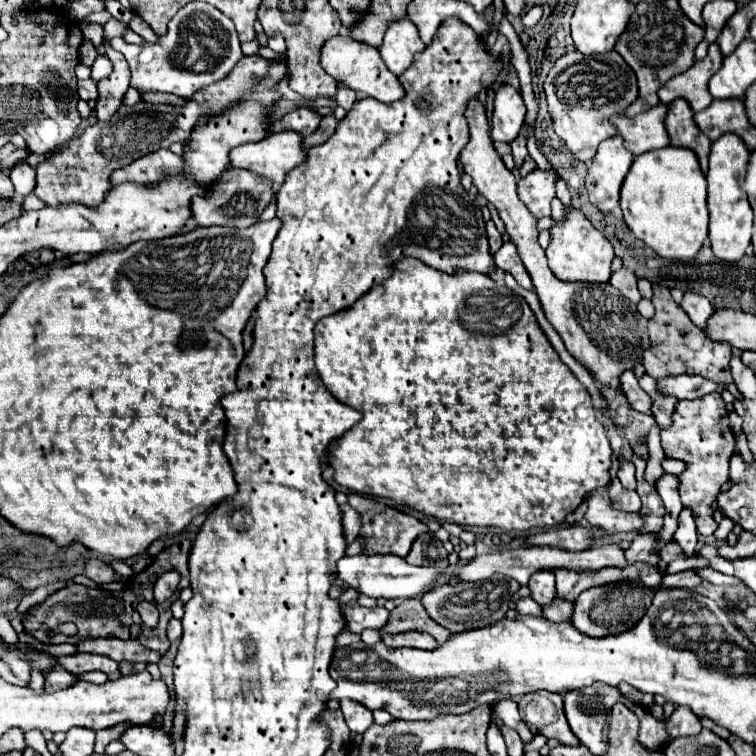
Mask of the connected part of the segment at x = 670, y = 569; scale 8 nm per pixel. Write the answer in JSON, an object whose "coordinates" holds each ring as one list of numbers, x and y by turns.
{"coordinates":[[691,557,686,559,677,559,671,561,667,566,667,573,673,574,686,571,692,568,705,567,709,564,705,558]]}

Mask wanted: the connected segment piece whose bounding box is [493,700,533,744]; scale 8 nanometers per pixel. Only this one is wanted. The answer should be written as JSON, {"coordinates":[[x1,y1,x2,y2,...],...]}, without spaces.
{"coordinates":[[501,700,499,704,493,706,493,714,497,714,505,722,505,726,513,728,521,736,523,744,527,744,527,742,533,740,533,732,527,728,527,724,519,716,517,702,513,702,513,700]]}

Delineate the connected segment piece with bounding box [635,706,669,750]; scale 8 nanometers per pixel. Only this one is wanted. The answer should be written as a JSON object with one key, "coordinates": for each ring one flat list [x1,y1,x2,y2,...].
{"coordinates":[[637,708,635,712,639,716,639,740,643,746,651,750,661,750,661,746,667,744,669,736,665,734,665,724,661,720,655,720,647,710]]}

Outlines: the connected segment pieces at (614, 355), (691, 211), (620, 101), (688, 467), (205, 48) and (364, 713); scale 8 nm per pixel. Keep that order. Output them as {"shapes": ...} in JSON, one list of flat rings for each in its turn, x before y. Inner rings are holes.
{"shapes":[[[471,98,467,106,467,122,471,128,471,140,461,150,463,172,471,176,479,194,483,194,497,210,501,220,507,226,507,234,511,242,517,246,517,252,533,280,537,290,541,308,547,320,561,334,565,348,569,354,583,364,597,382,605,382,607,386,619,386,619,376,625,370,631,370,641,354,649,346,647,334,647,318,643,318,637,310,637,304,629,302,617,288,611,284,593,284,593,282,561,282,555,278,547,266,545,250,537,242,537,218,525,208,525,204,517,198,517,180,511,170,505,168,501,156,493,148,493,140,489,134,489,122,485,116,485,106]],[[665,146,635,156,621,188,621,210,633,234,659,256,673,260,695,258,707,238,707,182,693,150]],[[615,50,589,56,581,52,567,52,549,70,545,78,545,94,555,132,565,140,577,160,589,164,599,142,617,134,617,128,609,118,625,112,627,106,635,102,637,80,631,66]],[[713,392,699,400,677,402,671,426,661,430,661,446,667,458,685,462,685,472,677,476,681,502,693,512,697,532,703,536,711,536,717,528,717,522,711,516,711,502,729,482,729,458,735,452,735,438,729,428,729,416,721,394]],[[191,2,189,6,183,6,169,22,167,34,159,36,157,42,127,44,123,38,109,38,109,46,125,56,133,74,131,78,133,88,173,92,179,98,189,98,201,86,217,82,217,78,225,78,225,74,229,74,229,70,233,70,233,66,243,56,241,42,237,38,233,22,215,6,209,6,205,2],[183,24,185,24,185,44,183,44]],[[341,700,341,712,345,716,349,730,355,734,363,734,373,724,371,712,355,700]]]}

